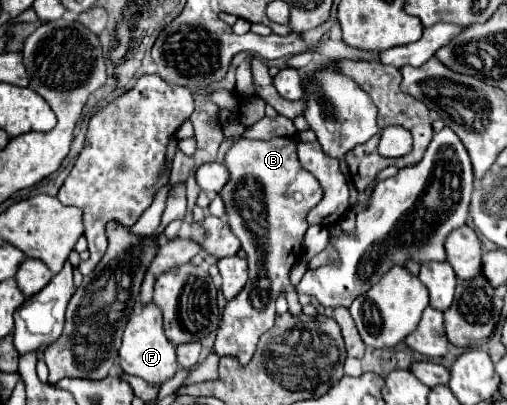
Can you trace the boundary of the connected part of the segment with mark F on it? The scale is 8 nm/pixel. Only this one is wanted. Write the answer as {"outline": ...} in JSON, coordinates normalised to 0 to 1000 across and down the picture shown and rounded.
{"outline":[[[296,746],[280,751],[272,770],[260,770],[252,785],[252,800],[241,825],[241,854],[237,854],[237,904],[249,923],[284,933],[288,943],[320,948],[335,938],[347,923],[347,854],[323,830],[320,805],[320,765]]]}

